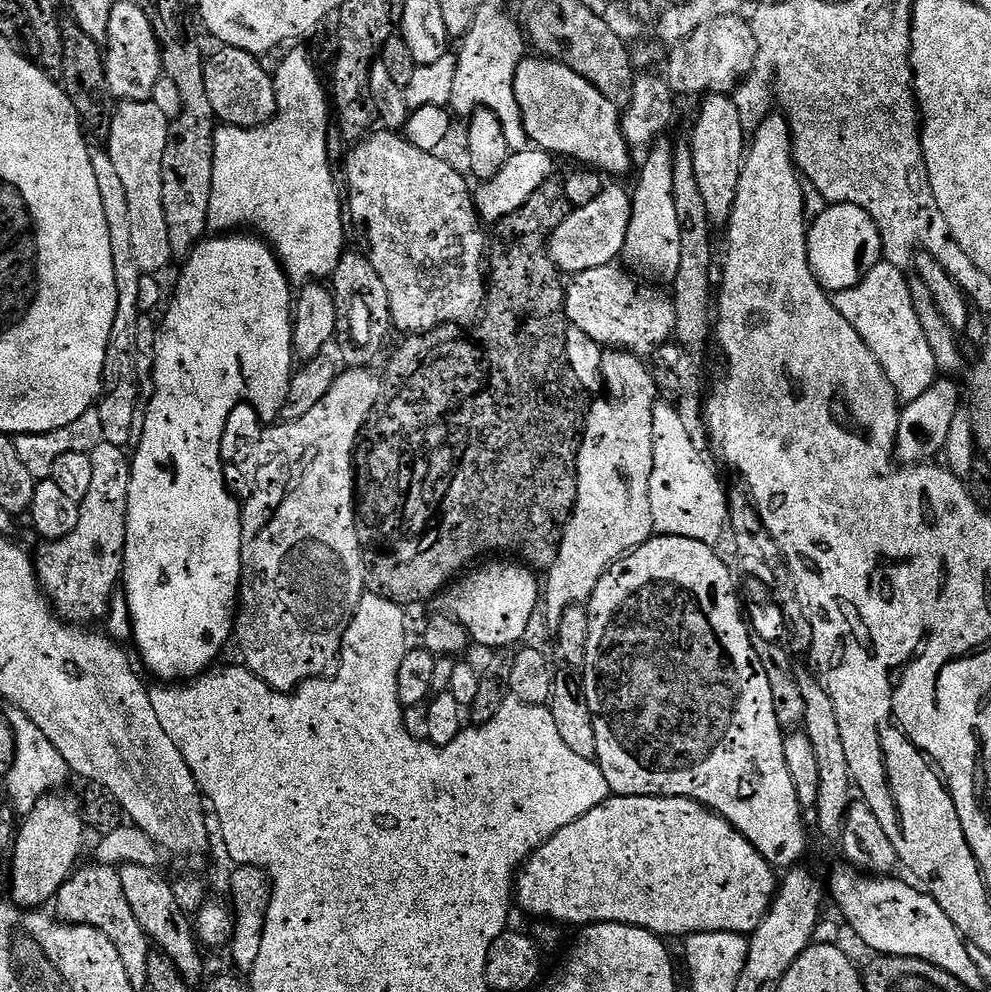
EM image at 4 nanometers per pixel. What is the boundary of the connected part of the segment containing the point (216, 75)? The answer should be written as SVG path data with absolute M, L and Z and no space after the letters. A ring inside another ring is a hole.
M217 47L217 52L207 57L204 66L206 98L214 106L217 121L239 128L259 128L276 115L276 82L271 71L260 65L252 53L237 48Z

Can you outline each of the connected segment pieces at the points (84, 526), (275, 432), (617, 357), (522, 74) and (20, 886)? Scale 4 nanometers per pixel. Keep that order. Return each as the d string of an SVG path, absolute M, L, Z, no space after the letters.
M102 443L90 453L94 466L94 479L90 481L90 490L84 500L79 501L80 517L73 532L60 540L41 543L40 553L35 553L36 575L40 577L40 586L44 595L52 601L55 611L69 622L103 621L124 575L124 547L126 546L126 514L128 513L128 491L132 466L130 456L125 449L113 444Z
M349 367L348 372L341 371L337 375L334 386L330 386L330 394L314 406L314 410L302 414L300 420L290 420L277 423L270 430L267 437L268 444L260 455L256 472L251 481L253 489L248 497L242 501L240 517L242 518L242 570L240 571L240 595L238 597L238 611L234 616L234 644L240 647L244 655L243 663L262 682L266 682L277 692L291 692L308 680L331 678L340 670L340 647L344 641L346 630L358 610L358 602L365 594L364 573L366 571L366 552L360 548L360 536L356 533L358 528L358 508L354 503L354 453L360 439L360 433L373 419L380 402L382 380L379 375L372 373L371 367Z
M623 350L605 351L602 358L602 395L596 398L601 400L591 401L576 463L578 498L572 517L564 528L558 558L554 566L547 569L548 582L546 580L542 586L542 608L549 625L556 626L568 607L587 605L604 571L654 535L654 518L650 514L650 474L654 470L654 410L658 403L658 387L652 377L652 368L644 364L647 363L641 357Z
M525 58L520 63L512 83L529 141L553 157L569 156L572 160L580 160L576 162L581 165L595 166L609 177L612 175L612 178L624 178L620 176L631 170L633 153L630 151L628 139L624 136L622 116L617 105L611 104L597 88L586 82L586 78L574 74L574 70L570 70L566 65L547 58L535 59Z
M49 794L42 797L21 819L24 821L21 822L20 828L18 824L18 831L14 836L16 853L12 856L11 899L22 908L40 910L51 905L59 897L60 888L72 877L72 873L81 863L80 851L84 848L84 832L86 833L82 808L77 801L75 804L70 797L60 795L64 794Z

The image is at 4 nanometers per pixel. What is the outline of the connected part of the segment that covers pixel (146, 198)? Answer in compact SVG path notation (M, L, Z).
M151 100L117 103L106 150L118 169L130 209L130 238L134 238L134 258L141 273L160 274L174 260L166 210L162 206L162 154L166 154L170 121Z

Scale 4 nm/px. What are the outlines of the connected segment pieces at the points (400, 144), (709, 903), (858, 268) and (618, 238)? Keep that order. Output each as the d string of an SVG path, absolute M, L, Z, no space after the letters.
M376 130L364 137L355 145L356 148L348 156L348 192L352 197L347 197L346 212L356 224L364 227L364 236L368 239L366 255L368 261L378 270L378 278L382 278L382 286L386 286L386 294L390 298L392 323L397 333L419 334L429 332L443 324L458 324L468 326L481 315L486 295L486 253L490 248L490 240L486 235L485 225L482 223L479 212L476 211L476 202L473 189L468 189L464 176L452 164L447 164L436 152L427 152L414 146L399 131Z
M612 794L612 795L609 795L609 797L608 797L608 799L607 799L607 800L604 800L604 801L602 801L602 802L601 802L601 804L599 804L599 805L598 805L598 806L594 806L594 810L590 810L590 814L582 814L582 818L578 818L578 819L577 819L577 820L575 820L575 821L574 821L574 822L570 822L570 826L562 826L562 830L558 830L558 834L554 834L554 835L553 835L553 836L552 836L552 837L551 837L551 838L550 838L550 839L548 839L548 840L547 840L547 841L546 841L546 843L545 843L545 844L544 844L544 845L543 845L543 846L542 846L542 847L540 847L540 848L539 848L539 849L538 849L538 850L534 850L534 851L533 851L533 852L532 852L532 855L531 855L531 856L529 856L529 857L528 857L528 859L527 859L527 860L525 860L525 861L524 861L524 863L523 863L523 865L522 865L522 867L521 867L521 868L520 868L520 869L519 869L519 872L518 872L518 875L517 875L517 877L516 877L516 883L515 883L515 885L514 885L514 900L515 900L515 903L516 903L516 904L517 904L517 905L518 905L518 908L519 908L519 911L520 911L520 908L521 908L521 910L522 910L522 911L524 911L524 912L529 912L529 914L530 914L530 915L532 915L532 916L540 916L540 917L536 917L536 918L543 918L543 919L544 919L544 920L545 920L545 921L548 921L548 922L555 922L555 923L556 923L556 924L557 924L557 925L560 925L560 924L576 924L576 925L575 925L575 926L587 926L587 925L590 925L590 924L629 924L629 925L630 925L630 926L638 926L638 927L639 927L639 928L645 928L645 929L646 929L646 930L650 930L650 931L651 931L651 932L652 932L652 933L654 933L654 935L656 935L656 936L659 936L659 937L661 937L661 938L669 938L669 937L668 937L668 936L680 936L680 937L679 937L679 938L687 938L687 937L690 937L690 936L693 936L693 935L694 935L694 934L698 934L698 933L699 933L699 932L738 932L738 933L741 933L741 934L751 934L751 933L753 933L753 932L755 932L755 931L756 931L756 928L757 928L757 926L758 926L758 925L760 925L760 924L761 924L761 922L762 922L762 921L763 921L763 920L764 920L764 915L765 915L765 914L766 914L766 913L767 913L767 912L768 912L768 907L770 907L770 905L772 905L772 900L773 900L773 899L774 899L774 898L775 898L775 897L776 897L776 889L777 889L777 887L778 887L778 876L777 876L777 873L776 873L776 872L775 872L775 871L774 871L774 869L773 869L773 867L772 867L772 865L770 865L770 864L768 864L768 863L767 863L767 862L766 862L766 858L762 858L762 854L761 854L761 853L760 853L760 852L759 852L759 850L758 850L758 849L757 849L757 848L755 848L755 847L754 847L754 846L753 846L753 845L752 845L752 844L751 844L751 843L750 843L750 841L749 841L749 840L748 840L748 839L746 839L746 837L744 837L744 836L743 836L743 834L741 834L741 833L740 833L740 832L739 832L739 830L737 830L737 828L735 828L735 827L734 827L734 825L733 825L733 824L732 824L732 823L731 823L731 822L729 822L729 821L728 821L728 820L727 820L727 819L726 819L726 818L724 818L724 817L722 817L722 816L719 816L719 815L718 815L718 814L717 814L717 812L713 812L713 811L712 811L712 809L711 809L711 808L707 808L707 807L706 807L706 806L705 806L705 804L700 804L700 803L698 803L698 802L697 802L697 800L691 800L691 799L690 799L690 798L686 798L686 797L685 797L685 796L617 796L617 795L615 795L615 794Z
M828 204L825 212L811 221L808 229L808 257L810 270L825 292L835 294L858 286L875 264L881 263L884 247L874 226L874 218L853 204Z
M609 183L600 191L598 198L594 198L594 202L590 202L581 208L573 208L572 213L552 231L548 238L548 253L561 273L575 274L586 270L598 270L598 266L616 264L621 259L624 243L626 242L626 230L630 226L632 197L629 189L627 187L624 189L620 184L623 183Z

